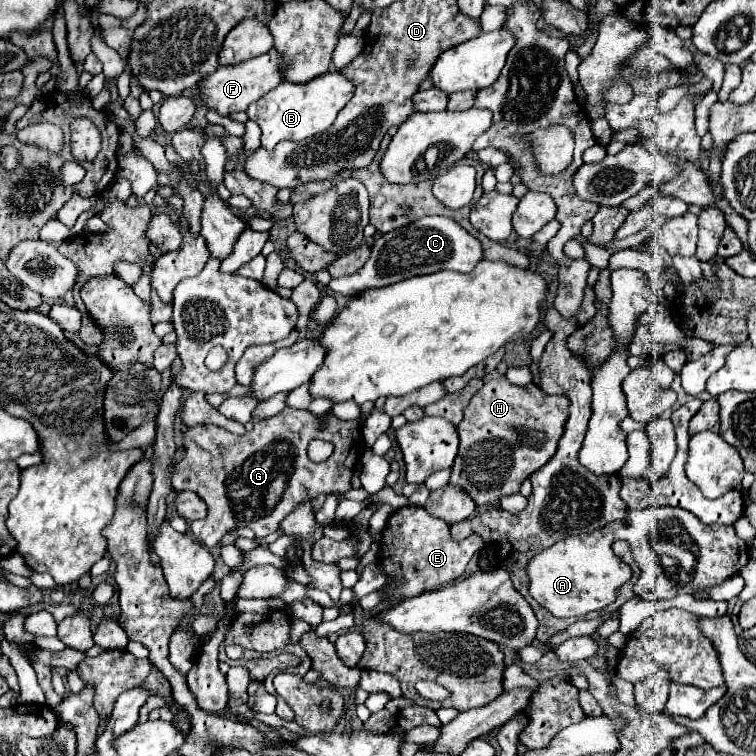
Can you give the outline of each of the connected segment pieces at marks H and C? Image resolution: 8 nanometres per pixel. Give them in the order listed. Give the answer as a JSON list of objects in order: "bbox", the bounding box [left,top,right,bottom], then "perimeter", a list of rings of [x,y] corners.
[{"bbox":[450,370,570,506],"perimeter":[[[498,370],[482,380],[484,386],[464,408],[464,420],[458,426],[460,450],[452,466],[450,484],[462,486],[478,506],[494,506],[502,496],[516,494],[520,484],[556,454],[570,400],[544,394],[536,384],[514,386]]]},{"bbox":[328,216,484,296],"perimeter":[[[424,216],[404,228],[396,228],[376,238],[368,262],[352,276],[330,280],[328,288],[342,296],[356,296],[368,288],[382,288],[420,274],[432,274],[440,270],[472,272],[480,260],[484,260],[482,244],[458,222],[446,216]]]}]

